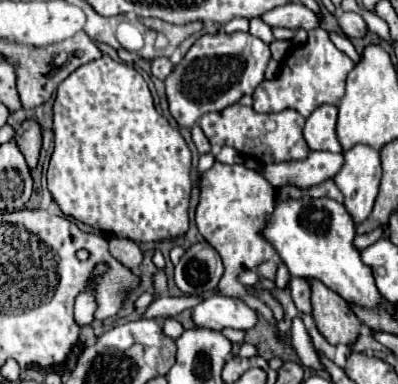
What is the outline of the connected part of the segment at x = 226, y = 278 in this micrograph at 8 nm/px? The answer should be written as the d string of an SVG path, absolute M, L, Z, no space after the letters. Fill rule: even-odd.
M216 160L209 170L201 174L199 204L195 210L199 234L219 252L225 266L225 274L219 282L219 292L223 296L245 300L253 310L261 312L271 326L275 324L271 310L257 298L247 296L245 286L239 282L239 274L243 270L257 268L261 262L275 256L273 244L269 244L269 240L261 236L261 228L265 228L265 220L269 220L269 212L273 212L275 196L275 186L271 186L261 176L261 172L249 170L243 164L227 165Z

